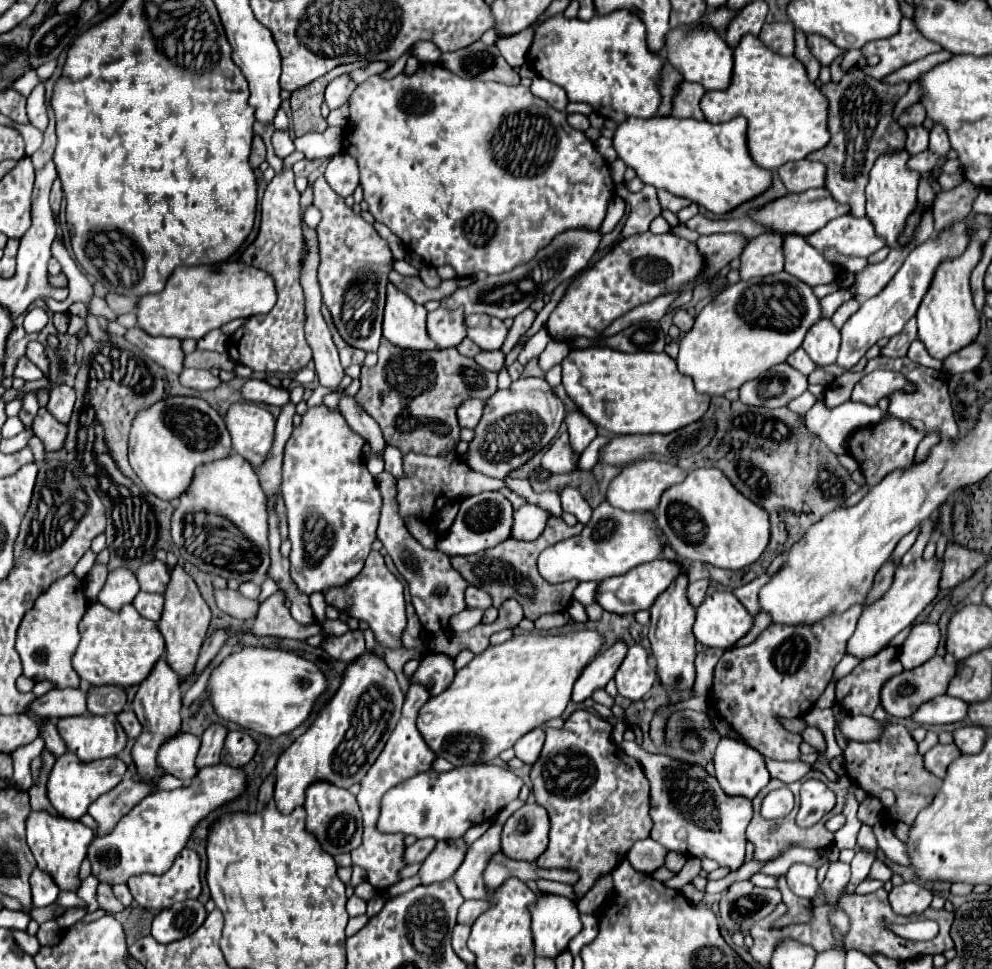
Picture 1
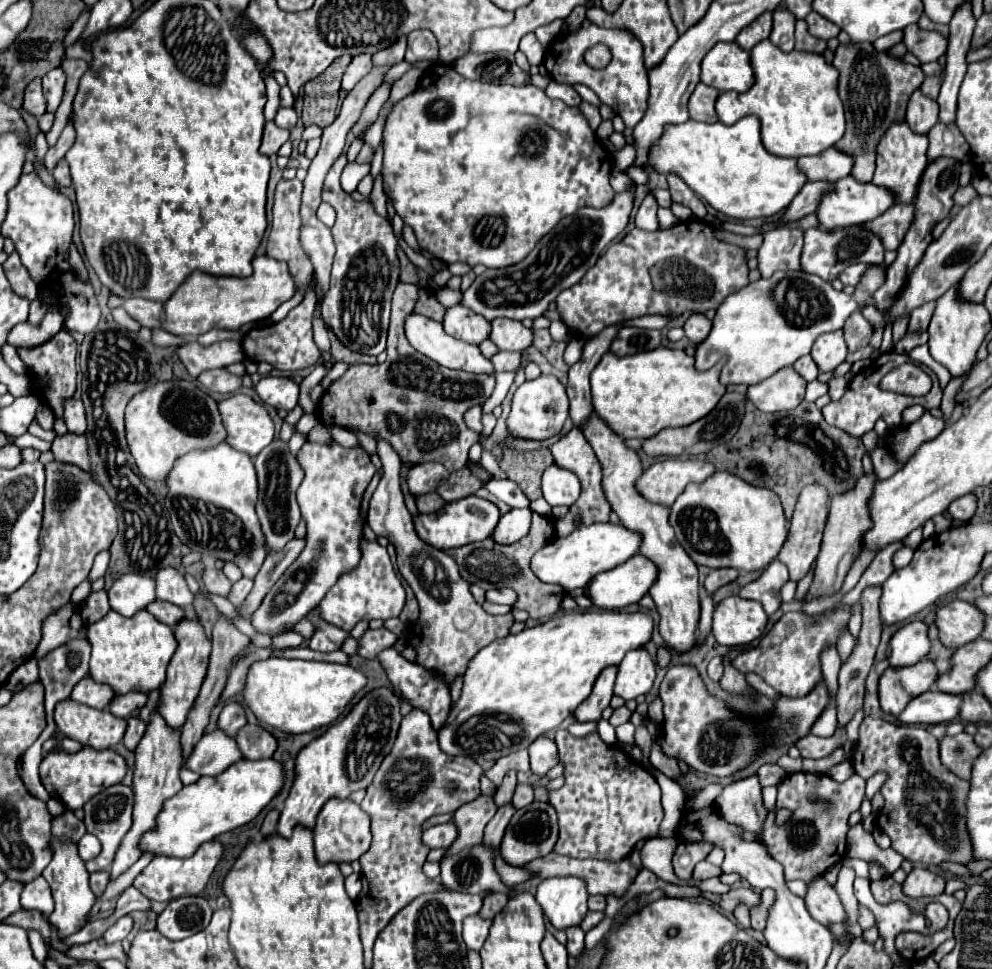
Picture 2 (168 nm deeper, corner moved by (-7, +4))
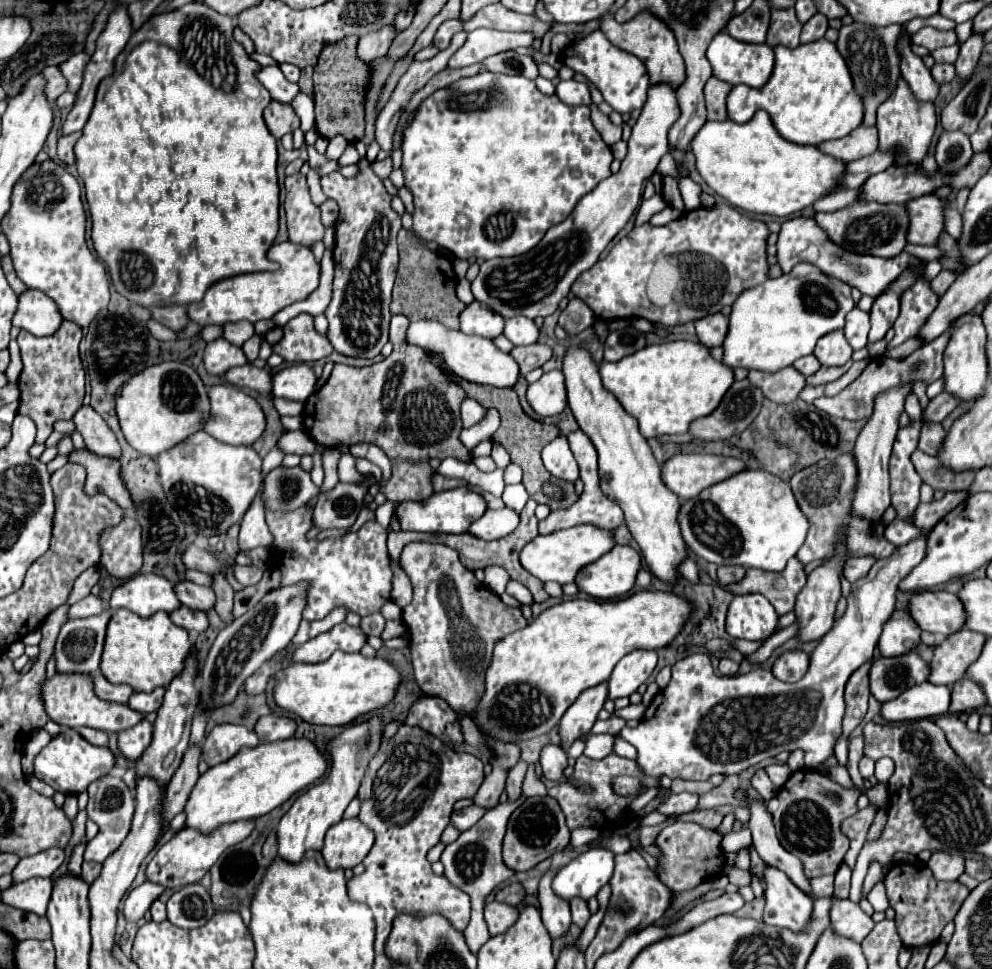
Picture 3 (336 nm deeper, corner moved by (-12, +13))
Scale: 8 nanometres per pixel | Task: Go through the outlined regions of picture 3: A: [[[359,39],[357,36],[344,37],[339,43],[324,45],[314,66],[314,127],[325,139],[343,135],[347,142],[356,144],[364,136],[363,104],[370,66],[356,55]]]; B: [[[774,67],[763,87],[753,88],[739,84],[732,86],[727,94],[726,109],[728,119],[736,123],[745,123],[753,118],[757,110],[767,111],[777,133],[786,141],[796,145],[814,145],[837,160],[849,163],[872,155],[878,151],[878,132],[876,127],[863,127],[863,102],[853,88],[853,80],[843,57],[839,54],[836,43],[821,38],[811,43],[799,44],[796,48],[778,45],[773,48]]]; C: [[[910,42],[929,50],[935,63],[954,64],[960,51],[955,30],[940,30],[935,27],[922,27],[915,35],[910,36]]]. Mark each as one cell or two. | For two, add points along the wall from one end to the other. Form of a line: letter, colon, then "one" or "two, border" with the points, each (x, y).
A: one
B: two, border (861, 125), (856, 126), (841, 138), (825, 140), (818, 146)
C: two, border (958, 43), (955, 42), (947, 46), (938, 47), (930, 53)

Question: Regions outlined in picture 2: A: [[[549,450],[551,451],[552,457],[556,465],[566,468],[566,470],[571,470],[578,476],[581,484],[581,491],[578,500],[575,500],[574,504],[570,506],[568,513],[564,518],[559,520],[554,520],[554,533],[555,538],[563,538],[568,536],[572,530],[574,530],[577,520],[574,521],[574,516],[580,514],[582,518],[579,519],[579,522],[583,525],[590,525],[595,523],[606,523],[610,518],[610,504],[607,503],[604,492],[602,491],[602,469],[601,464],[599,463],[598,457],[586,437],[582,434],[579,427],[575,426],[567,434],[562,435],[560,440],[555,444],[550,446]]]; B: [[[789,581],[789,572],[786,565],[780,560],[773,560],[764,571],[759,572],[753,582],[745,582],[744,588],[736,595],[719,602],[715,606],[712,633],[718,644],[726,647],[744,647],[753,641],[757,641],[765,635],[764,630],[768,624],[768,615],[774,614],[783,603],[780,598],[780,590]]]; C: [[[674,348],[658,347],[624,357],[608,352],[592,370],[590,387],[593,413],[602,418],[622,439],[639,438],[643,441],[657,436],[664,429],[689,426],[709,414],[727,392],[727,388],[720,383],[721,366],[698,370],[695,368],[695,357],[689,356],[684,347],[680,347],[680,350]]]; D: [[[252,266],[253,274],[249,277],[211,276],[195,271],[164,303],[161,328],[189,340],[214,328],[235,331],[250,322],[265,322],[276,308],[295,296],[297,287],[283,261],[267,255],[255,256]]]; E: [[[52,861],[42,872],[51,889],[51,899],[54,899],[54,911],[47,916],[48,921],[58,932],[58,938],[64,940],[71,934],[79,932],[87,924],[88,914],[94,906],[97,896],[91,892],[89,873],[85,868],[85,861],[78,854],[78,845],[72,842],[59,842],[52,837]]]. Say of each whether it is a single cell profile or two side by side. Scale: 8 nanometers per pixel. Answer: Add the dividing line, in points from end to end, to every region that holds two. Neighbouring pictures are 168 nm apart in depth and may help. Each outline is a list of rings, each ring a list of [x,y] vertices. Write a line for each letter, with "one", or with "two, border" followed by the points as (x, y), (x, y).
A: one
B: two, border (736, 594), (744, 598), (756, 599), (767, 615)
C: one
D: one
E: one

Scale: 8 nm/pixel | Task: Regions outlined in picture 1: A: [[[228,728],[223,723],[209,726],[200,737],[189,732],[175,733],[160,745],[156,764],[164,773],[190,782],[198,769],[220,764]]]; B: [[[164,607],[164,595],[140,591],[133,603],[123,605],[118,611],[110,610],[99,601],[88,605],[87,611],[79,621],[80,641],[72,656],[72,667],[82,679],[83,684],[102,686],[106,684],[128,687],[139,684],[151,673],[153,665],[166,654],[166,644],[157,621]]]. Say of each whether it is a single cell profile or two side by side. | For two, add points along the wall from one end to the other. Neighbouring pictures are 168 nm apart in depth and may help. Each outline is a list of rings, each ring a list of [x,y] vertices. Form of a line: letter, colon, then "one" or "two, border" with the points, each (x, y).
A: two, border (200, 737), (199, 747), (194, 759), (194, 765), (198, 768)
B: two, border (132, 603), (141, 615), (156, 623)

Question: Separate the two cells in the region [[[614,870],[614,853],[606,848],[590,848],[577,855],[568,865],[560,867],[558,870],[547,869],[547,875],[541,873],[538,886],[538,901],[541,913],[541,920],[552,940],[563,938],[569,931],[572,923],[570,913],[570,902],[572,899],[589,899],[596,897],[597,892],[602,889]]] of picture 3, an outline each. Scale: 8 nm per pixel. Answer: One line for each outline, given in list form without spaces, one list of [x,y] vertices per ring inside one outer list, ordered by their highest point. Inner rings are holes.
[[[593,847],[556,870],[551,888],[564,901],[571,902],[579,898],[588,902],[608,884],[613,870],[614,853],[606,848]]]
[[[547,869],[547,875],[541,873],[538,886],[538,901],[541,920],[552,940],[563,938],[572,923],[570,902],[560,899],[551,888],[551,880],[556,870]]]

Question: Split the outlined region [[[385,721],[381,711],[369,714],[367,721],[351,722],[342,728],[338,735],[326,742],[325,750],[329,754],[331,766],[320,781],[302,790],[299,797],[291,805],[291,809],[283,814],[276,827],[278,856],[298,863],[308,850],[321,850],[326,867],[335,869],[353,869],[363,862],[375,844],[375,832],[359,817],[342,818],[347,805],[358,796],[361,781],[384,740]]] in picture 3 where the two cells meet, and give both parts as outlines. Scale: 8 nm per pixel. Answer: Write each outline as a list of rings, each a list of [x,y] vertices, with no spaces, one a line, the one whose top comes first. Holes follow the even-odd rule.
[[[381,711],[369,714],[367,721],[351,722],[342,728],[338,735],[326,742],[325,750],[329,754],[331,766],[320,781],[302,790],[299,797],[291,805],[291,809],[283,814],[276,827],[278,856],[298,863],[308,850],[321,850],[324,845],[326,831],[338,823],[344,815],[347,805],[358,796],[361,781],[384,740],[385,721]]]
[[[359,817],[341,818],[326,831],[321,856],[326,867],[335,869],[353,869],[363,862],[375,844],[375,832]]]

